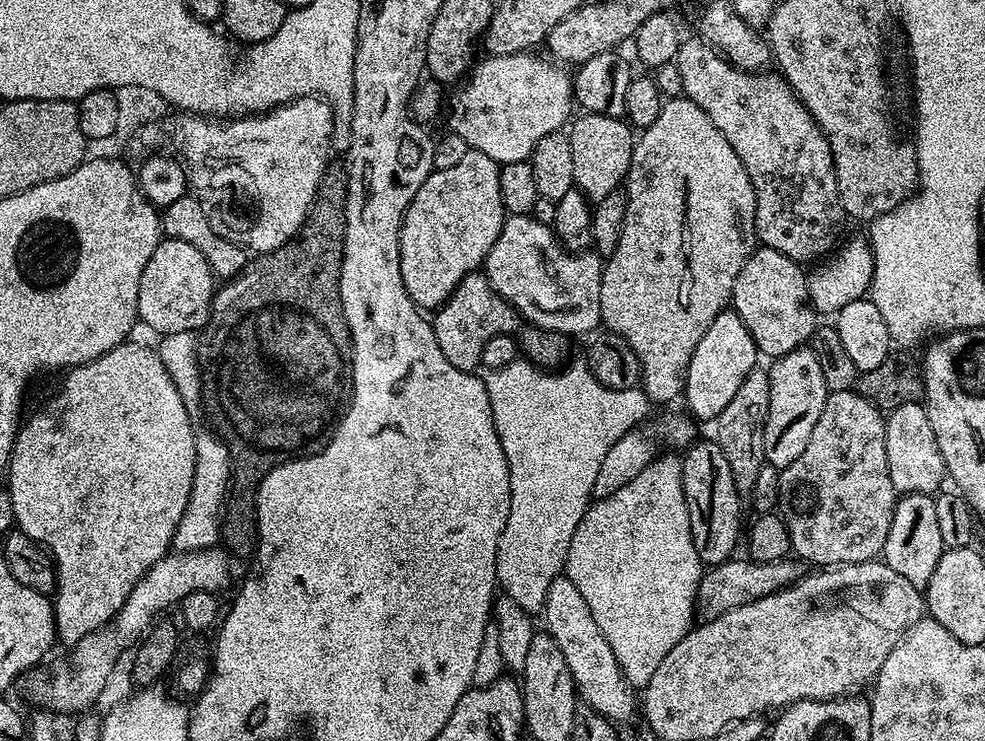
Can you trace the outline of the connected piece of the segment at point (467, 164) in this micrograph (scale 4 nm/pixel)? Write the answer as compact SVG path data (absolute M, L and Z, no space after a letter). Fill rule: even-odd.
M464 150L453 164L437 167L418 186L418 194L410 202L400 225L400 273L406 294L421 310L435 310L450 298L450 294L471 272L477 271L490 254L490 246L498 242L506 213L502 206L500 185L501 165L495 164L486 154Z

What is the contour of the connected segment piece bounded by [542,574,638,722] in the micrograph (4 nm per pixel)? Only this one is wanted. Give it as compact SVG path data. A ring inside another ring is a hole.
M567 574L558 575L550 584L546 593L542 619L544 618L543 627L549 636L558 642L558 650L562 650L562 655L566 658L566 666L570 666L570 674L576 683L576 691L579 697L588 702L587 707L591 711L597 712L599 716L604 716L607 720L621 722L628 720L632 715L638 712L638 696L634 691L628 679L624 677L624 671L618 664L618 658L614 658L614 650L610 650L610 642L602 638L602 630L598 630L598 622L594 622L594 614L590 614L590 606L586 606L578 586L570 582Z

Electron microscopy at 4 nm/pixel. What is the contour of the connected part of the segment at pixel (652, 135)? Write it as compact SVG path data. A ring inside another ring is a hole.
M672 98L665 103L664 109L658 114L654 126L643 129L638 139L632 146L630 158L630 170L626 181L628 205L626 206L626 222L622 226L622 238L618 238L618 246L614 254L607 257L602 274L602 286L600 287L600 318L603 327L609 333L616 333L630 344L640 363L640 380L642 389L648 399L657 404L664 404L681 395L684 391L684 383L688 377L690 358L698 347L698 342L710 330L710 322L718 318L720 312L729 307L734 282L738 278L738 270L746 262L751 252L756 251L758 241L756 239L756 199L754 198L754 186L750 182L750 174L746 174L746 166L742 166L742 158L734 154L734 146L722 138L722 130L710 122L710 118L698 107L694 101L687 98Z

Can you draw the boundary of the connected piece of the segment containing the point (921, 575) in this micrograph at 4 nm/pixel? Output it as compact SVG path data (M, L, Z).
M910 492L897 499L890 534L886 534L883 563L888 564L894 574L902 574L906 582L921 590L927 589L930 574L934 574L934 566L938 566L938 558L942 558L945 550L937 519L935 499L929 494Z

